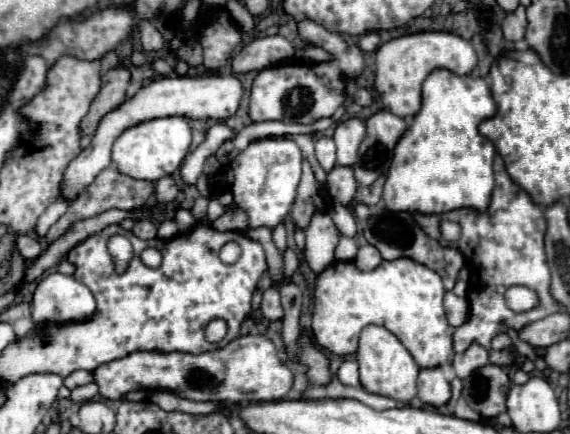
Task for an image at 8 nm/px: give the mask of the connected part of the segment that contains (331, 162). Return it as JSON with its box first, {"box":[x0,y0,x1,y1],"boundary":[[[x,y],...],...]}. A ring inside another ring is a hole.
{"box":[315,137,337,171],"boundary":[[[317,137],[315,139],[315,155],[325,171],[331,171],[337,165],[335,163],[335,143],[331,137]]]}

